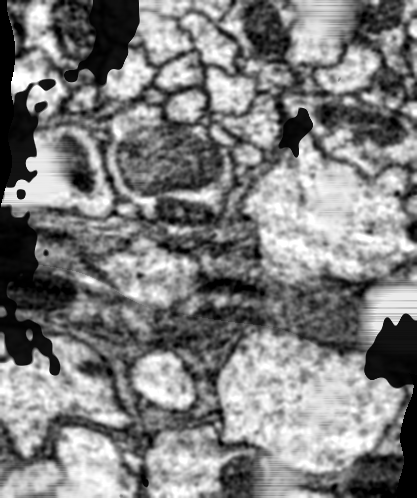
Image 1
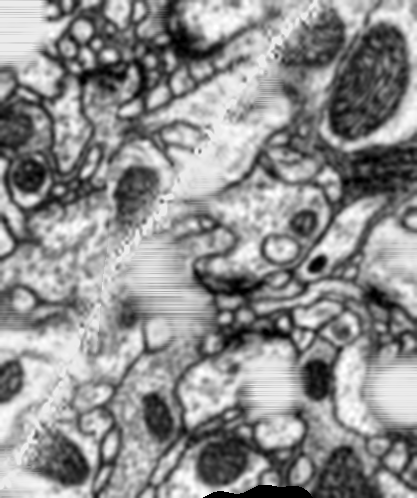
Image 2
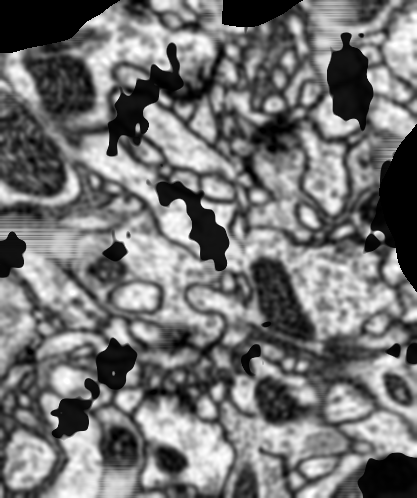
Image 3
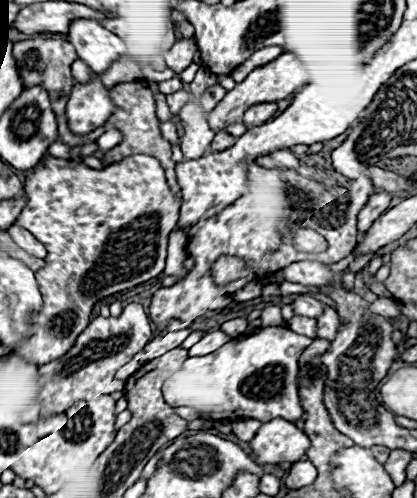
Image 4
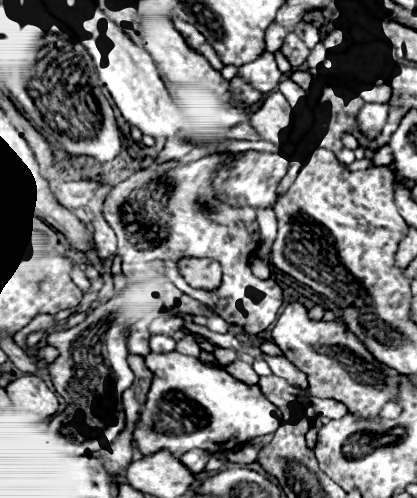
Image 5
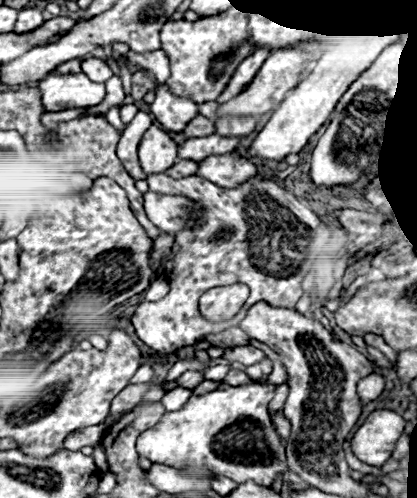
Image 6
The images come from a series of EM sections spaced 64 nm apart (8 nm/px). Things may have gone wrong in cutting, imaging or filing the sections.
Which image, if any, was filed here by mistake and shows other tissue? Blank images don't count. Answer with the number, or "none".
1

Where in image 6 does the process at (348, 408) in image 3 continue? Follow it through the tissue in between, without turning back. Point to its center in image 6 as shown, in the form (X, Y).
(82, 254)

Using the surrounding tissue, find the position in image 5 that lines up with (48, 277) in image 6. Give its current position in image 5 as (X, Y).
(368, 253)

